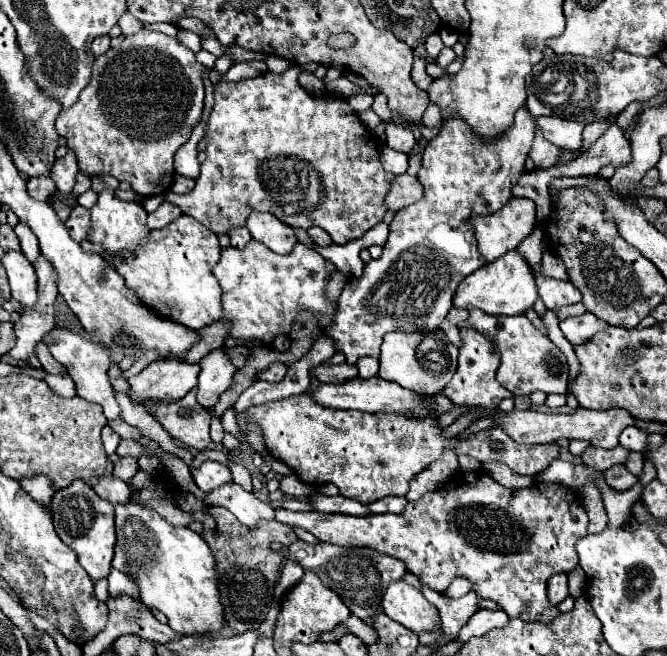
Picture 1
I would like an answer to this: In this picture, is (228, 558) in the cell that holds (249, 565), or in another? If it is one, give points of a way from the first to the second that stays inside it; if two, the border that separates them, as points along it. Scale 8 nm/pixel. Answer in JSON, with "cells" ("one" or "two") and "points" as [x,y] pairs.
{"cells":"one","points":[[241,560]]}

